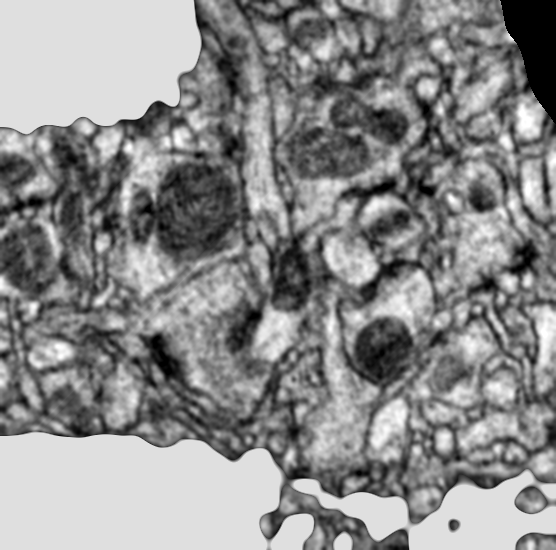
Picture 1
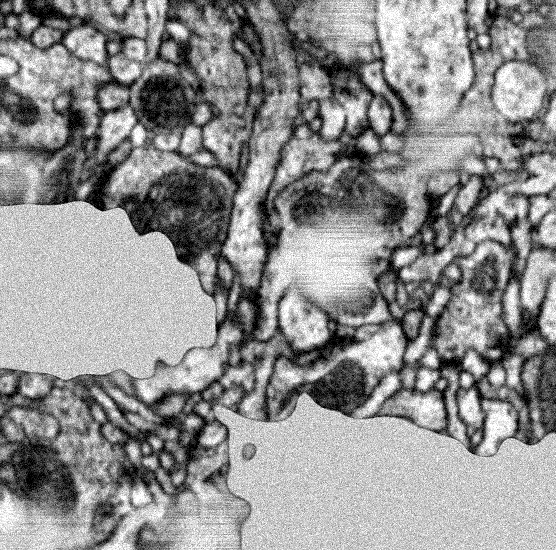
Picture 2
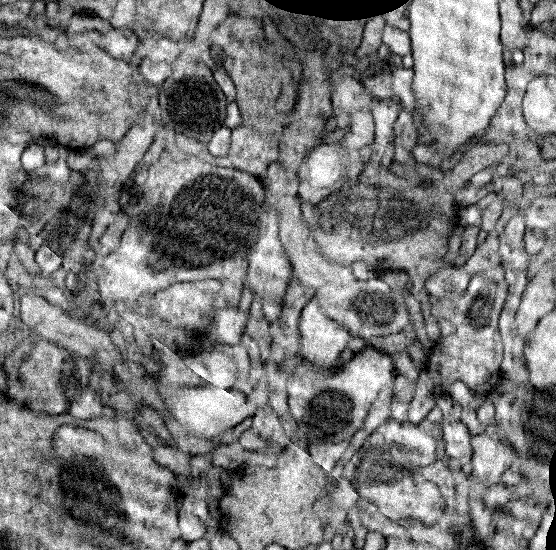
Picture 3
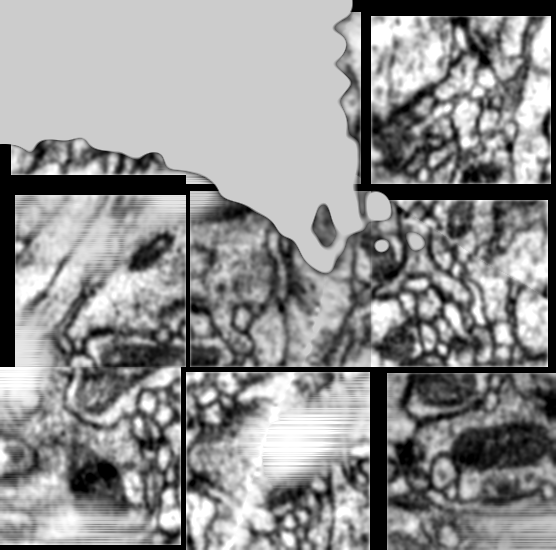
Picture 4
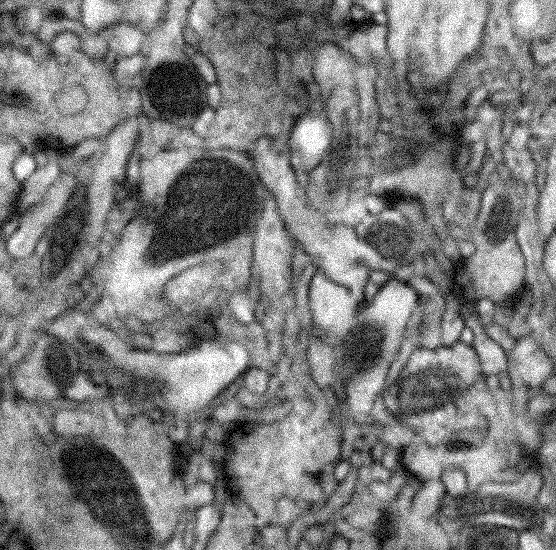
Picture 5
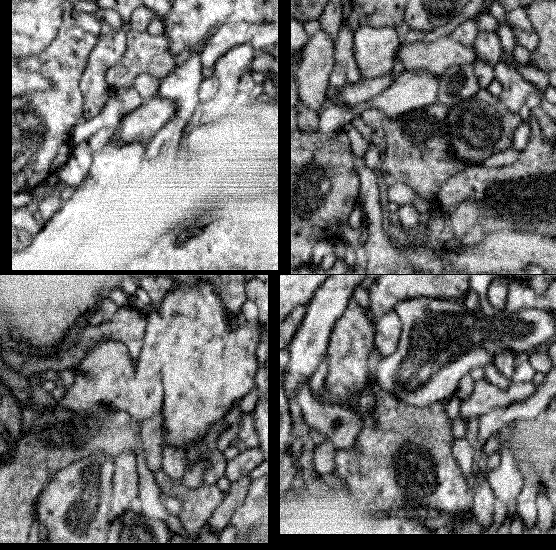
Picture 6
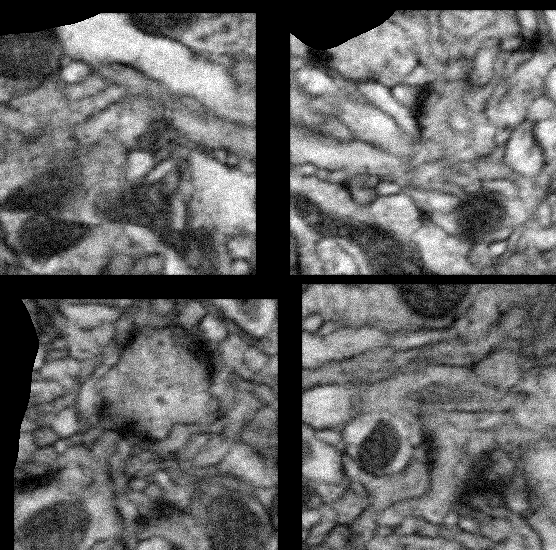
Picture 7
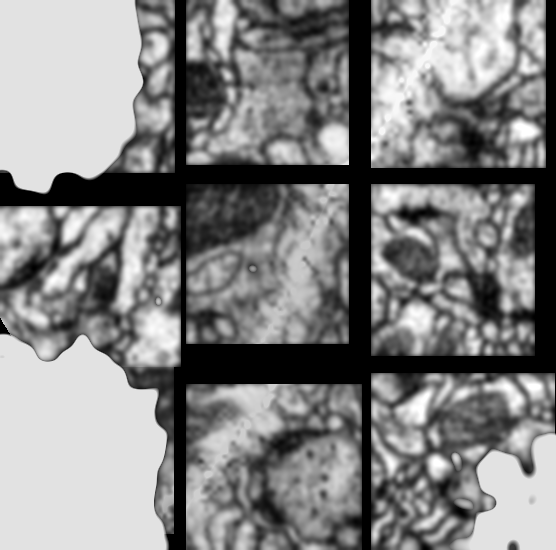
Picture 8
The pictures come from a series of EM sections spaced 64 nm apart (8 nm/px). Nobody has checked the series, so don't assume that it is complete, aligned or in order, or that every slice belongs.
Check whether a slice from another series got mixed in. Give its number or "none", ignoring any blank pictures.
none

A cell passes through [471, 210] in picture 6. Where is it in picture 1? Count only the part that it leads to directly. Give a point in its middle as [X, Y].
[517, 453]

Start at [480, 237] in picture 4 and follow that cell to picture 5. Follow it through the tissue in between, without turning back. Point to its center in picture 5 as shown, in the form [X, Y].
[497, 271]

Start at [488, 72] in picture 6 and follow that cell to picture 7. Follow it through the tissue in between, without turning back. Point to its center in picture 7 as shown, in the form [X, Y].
[308, 520]

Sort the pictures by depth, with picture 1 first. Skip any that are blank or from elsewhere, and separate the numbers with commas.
1, 2, 3, 5, 8, 7, 4, 6

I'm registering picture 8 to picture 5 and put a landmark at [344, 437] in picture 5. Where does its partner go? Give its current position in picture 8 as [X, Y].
[385, 470]

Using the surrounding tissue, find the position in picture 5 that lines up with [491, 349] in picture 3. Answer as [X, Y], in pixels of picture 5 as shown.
[513, 263]

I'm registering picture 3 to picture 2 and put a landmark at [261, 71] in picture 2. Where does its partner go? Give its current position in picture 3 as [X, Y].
[293, 77]

